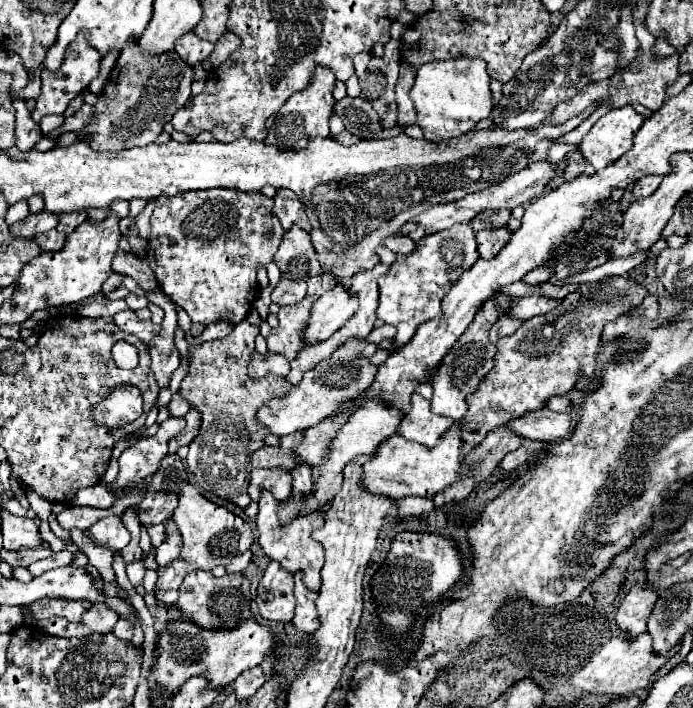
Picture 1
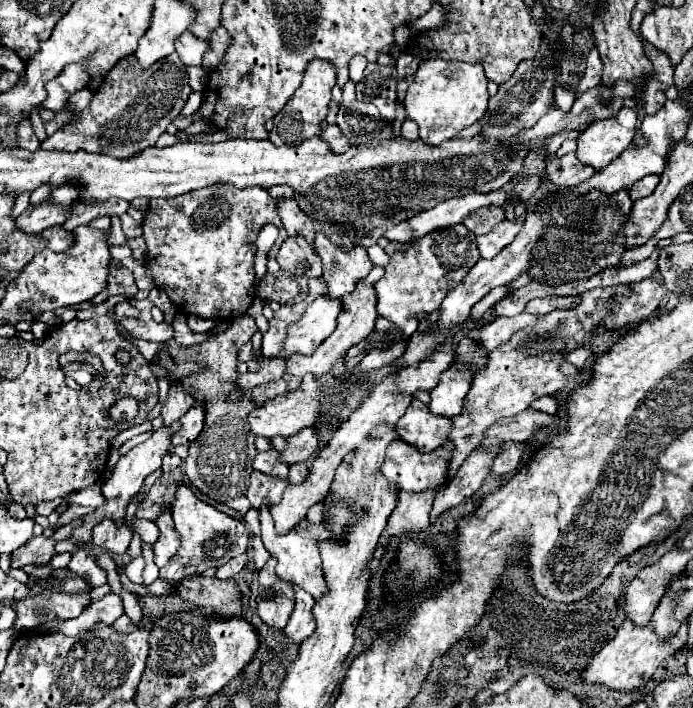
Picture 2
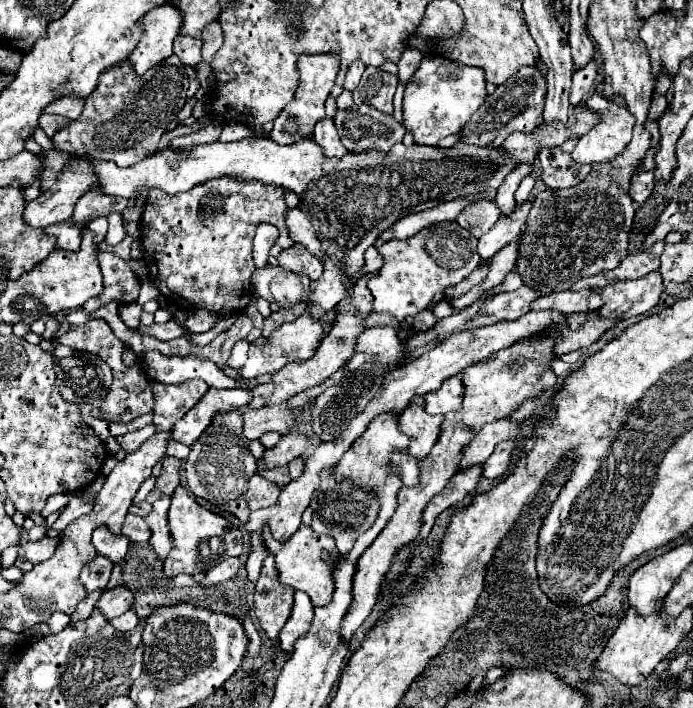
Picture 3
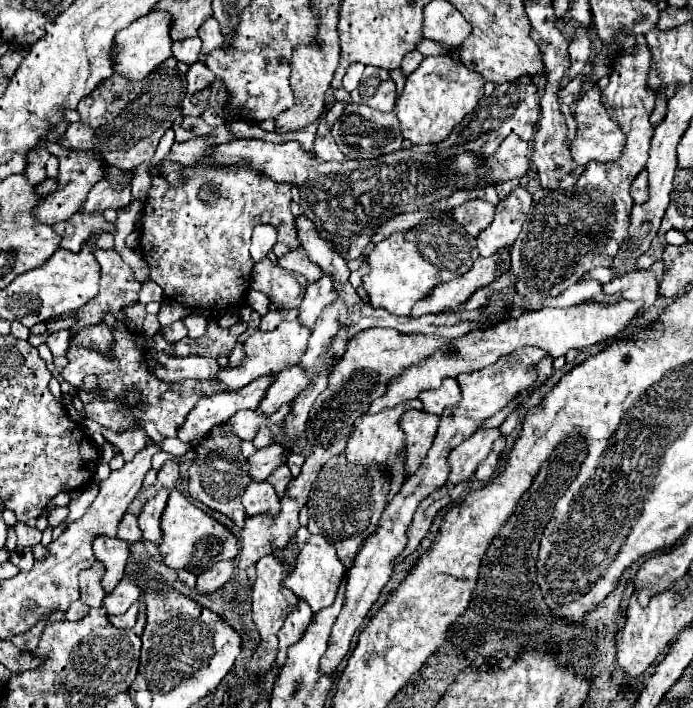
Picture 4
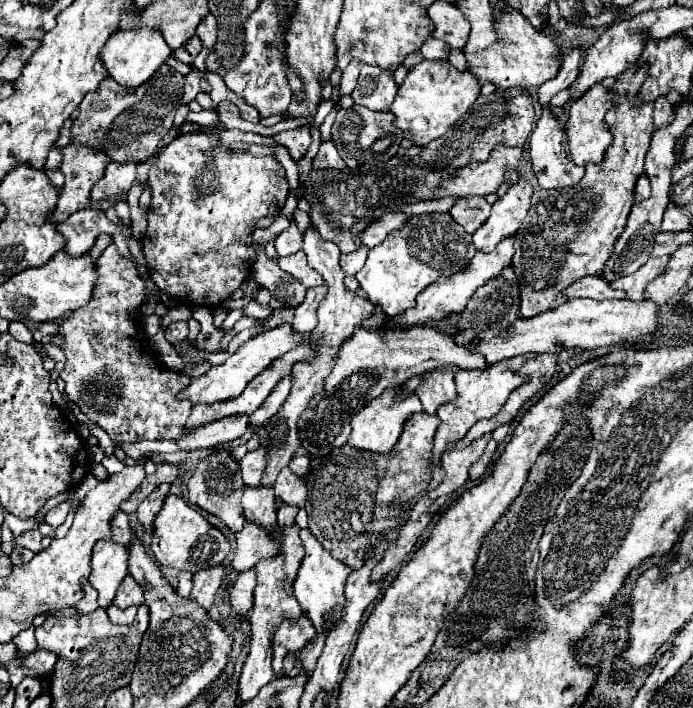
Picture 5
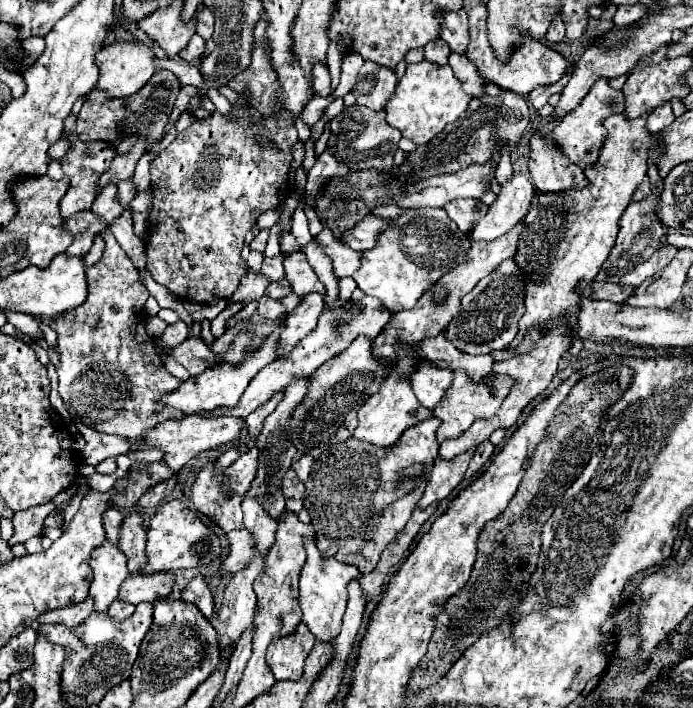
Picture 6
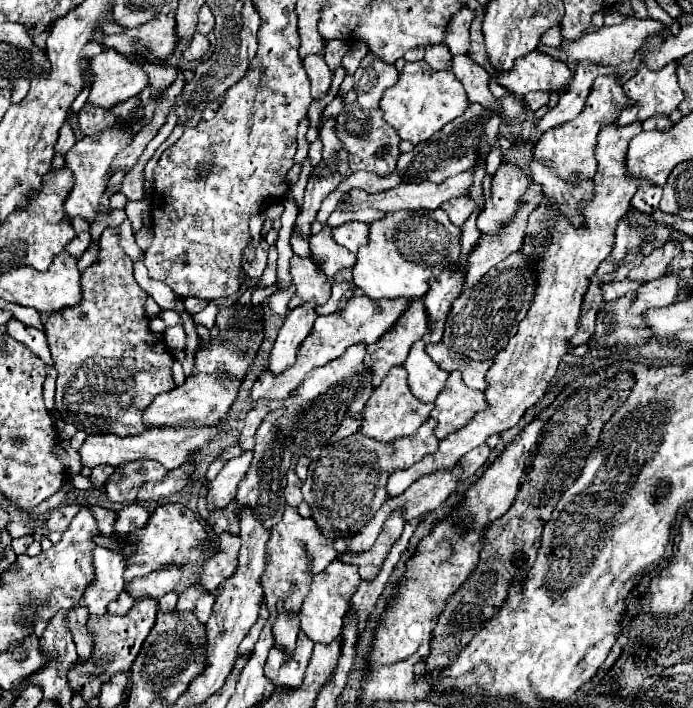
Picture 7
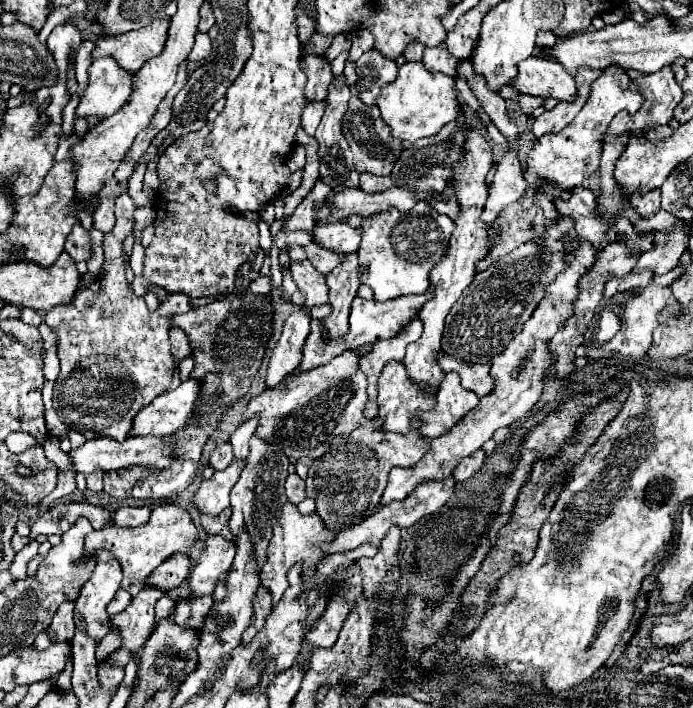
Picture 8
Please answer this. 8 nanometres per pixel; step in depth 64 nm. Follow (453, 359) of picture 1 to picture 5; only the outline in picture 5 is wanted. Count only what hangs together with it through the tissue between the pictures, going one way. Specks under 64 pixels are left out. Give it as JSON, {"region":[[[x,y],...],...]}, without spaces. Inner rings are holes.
{"region":[[[440,370],[424,372],[420,376],[416,396],[420,398],[420,402],[424,406],[424,412],[436,414],[438,406],[456,398],[454,374],[452,372],[440,372]]]}

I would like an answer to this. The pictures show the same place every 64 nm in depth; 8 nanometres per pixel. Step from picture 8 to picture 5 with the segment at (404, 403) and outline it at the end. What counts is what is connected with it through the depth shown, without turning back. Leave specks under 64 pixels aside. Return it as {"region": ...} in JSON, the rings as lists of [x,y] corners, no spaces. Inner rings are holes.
{"region":[[[396,388],[392,390],[386,389],[378,398],[370,400],[354,418],[352,418],[352,434],[348,438],[348,444],[362,448],[362,450],[370,450],[370,452],[378,452],[378,454],[386,454],[394,448],[394,444],[398,442],[404,422],[416,414],[416,412],[424,412],[419,398],[414,394],[408,394],[404,398],[398,400],[398,392]]]}

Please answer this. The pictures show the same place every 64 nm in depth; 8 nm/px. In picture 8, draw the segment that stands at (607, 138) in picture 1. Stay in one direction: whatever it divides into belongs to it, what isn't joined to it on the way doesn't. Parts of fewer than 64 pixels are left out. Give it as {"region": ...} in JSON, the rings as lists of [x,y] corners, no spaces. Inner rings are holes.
{"region":[[[616,65],[609,66],[591,84],[588,100],[586,100],[584,108],[578,112],[578,116],[558,134],[548,134],[534,142],[534,148],[528,154],[526,170],[524,170],[526,190],[524,190],[522,198],[518,200],[524,210],[528,210],[532,206],[532,200],[542,184],[550,182],[552,186],[556,184],[558,190],[572,190],[598,170],[600,144],[602,144],[602,136],[604,136],[610,120],[624,109],[627,109],[629,114],[634,114],[642,105],[640,92],[629,90],[628,86],[631,81],[626,70]]]}

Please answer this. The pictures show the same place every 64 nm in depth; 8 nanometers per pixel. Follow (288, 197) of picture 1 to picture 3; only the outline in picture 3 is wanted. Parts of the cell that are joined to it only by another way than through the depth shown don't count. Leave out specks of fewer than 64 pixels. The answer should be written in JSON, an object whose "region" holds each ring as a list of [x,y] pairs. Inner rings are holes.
{"region":[[[292,208],[288,210],[288,216],[286,216],[286,224],[288,224],[288,230],[290,230],[290,238],[294,242],[302,242],[306,246],[306,250],[316,256],[316,258],[324,258],[324,250],[322,250],[322,244],[310,224],[310,220],[306,218],[306,214],[300,210],[300,208]]]}

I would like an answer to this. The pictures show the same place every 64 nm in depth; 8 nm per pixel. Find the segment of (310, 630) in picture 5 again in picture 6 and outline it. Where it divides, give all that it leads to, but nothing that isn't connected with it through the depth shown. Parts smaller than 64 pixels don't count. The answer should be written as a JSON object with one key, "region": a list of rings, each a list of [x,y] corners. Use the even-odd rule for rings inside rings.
{"region":[[[298,624],[296,632],[290,636],[276,638],[266,654],[266,664],[270,666],[276,680],[300,680],[304,672],[304,660],[314,646],[314,636],[304,624]]]}

